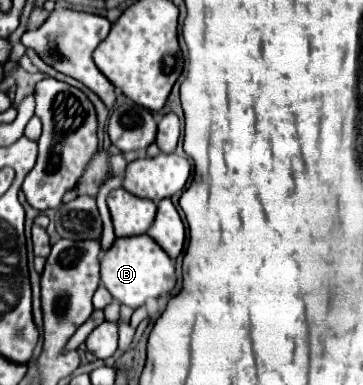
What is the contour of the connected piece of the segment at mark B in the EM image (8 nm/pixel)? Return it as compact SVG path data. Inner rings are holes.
M148 234L132 238L116 238L100 260L100 280L114 300L130 308L138 308L148 298L158 298L174 288L176 268L170 256Z

